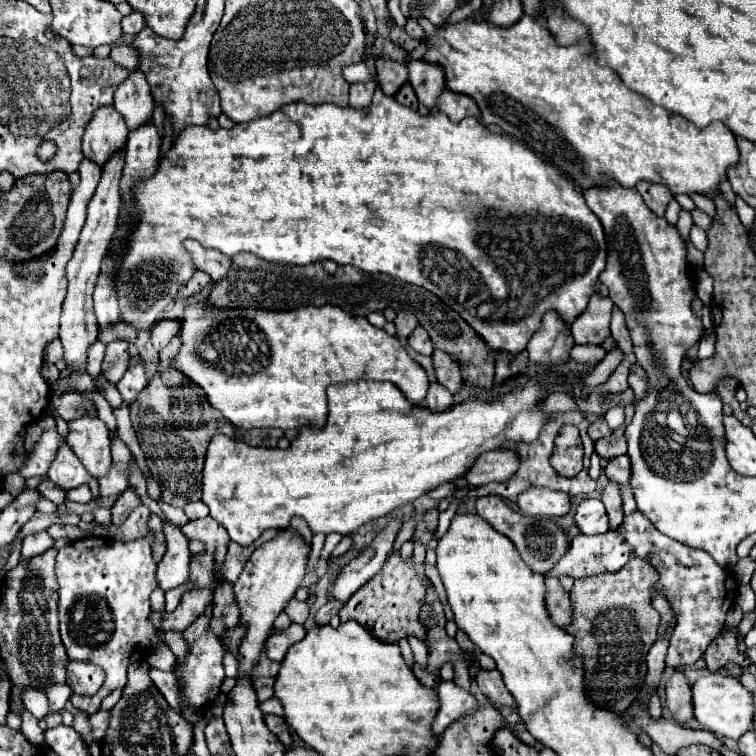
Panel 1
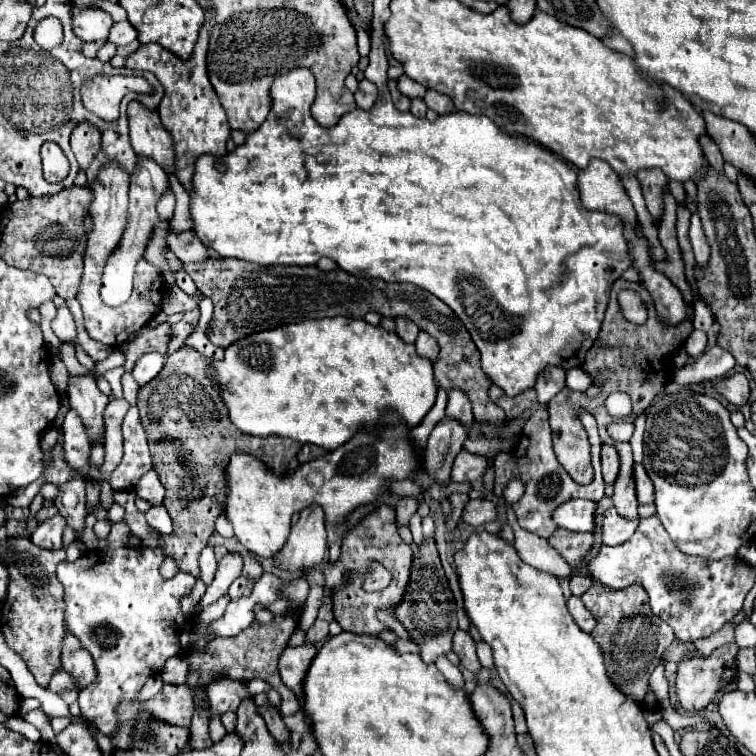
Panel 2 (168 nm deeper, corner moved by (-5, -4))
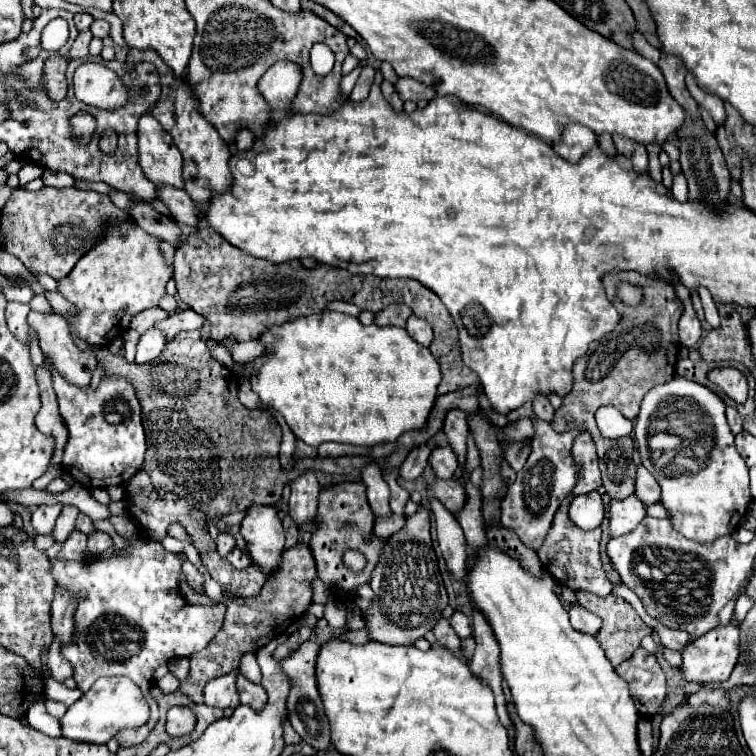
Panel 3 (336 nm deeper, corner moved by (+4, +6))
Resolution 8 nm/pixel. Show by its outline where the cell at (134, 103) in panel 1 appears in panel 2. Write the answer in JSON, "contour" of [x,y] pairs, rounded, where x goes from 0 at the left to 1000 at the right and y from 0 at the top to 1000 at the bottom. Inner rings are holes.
{"contour":[[[172,135],[172,188],[175,188],[175,196],[183,206],[188,209],[198,209],[204,214],[209,214],[220,230],[230,230],[233,225],[233,217],[230,217],[230,188],[222,177],[222,172],[217,172],[212,156],[209,156],[209,148],[198,151],[198,146],[188,143],[185,135]]]}

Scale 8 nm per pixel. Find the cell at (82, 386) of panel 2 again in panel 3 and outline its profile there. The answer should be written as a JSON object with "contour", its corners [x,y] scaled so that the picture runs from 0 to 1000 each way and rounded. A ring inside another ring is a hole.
{"contour":[[[38,413],[36,426],[49,437],[54,463],[60,466],[60,471],[67,474],[75,492],[86,503],[91,503],[91,508],[115,513],[120,508],[120,497],[128,484],[126,471],[120,466],[107,466],[97,455],[89,426],[73,413],[67,415]]]}

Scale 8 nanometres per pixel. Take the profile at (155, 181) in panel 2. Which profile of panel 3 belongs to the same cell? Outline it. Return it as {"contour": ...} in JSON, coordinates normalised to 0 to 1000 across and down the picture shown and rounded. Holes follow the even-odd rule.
{"contour":[[[210,243],[205,246],[205,251],[208,251],[208,265],[213,265],[224,275],[229,291],[234,291],[237,296],[261,296],[258,270],[245,257],[245,251],[224,249],[224,243]]]}

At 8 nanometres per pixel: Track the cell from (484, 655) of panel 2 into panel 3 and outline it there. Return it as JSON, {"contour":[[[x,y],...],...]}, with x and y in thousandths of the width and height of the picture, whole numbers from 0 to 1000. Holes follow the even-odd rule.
{"contour":[[[602,810],[599,815],[597,815],[597,828],[602,831],[602,836],[604,836],[604,841],[610,844],[610,847],[615,847],[615,844],[626,844],[626,831],[623,831],[623,823],[620,823],[620,817],[612,812],[612,810]]]}

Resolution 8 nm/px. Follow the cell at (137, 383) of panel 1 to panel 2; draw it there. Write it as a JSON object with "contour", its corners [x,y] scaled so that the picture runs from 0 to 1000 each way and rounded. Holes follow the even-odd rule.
{"contour":[[[198,466],[198,468],[190,468],[180,479],[175,495],[177,495],[180,505],[188,511],[188,508],[198,505],[214,489],[214,484],[217,484],[217,471],[214,468],[206,468],[206,466]]]}

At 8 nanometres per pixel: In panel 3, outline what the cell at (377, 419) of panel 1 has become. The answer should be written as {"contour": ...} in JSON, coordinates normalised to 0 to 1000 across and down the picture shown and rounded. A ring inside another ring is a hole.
{"contour":[[[332,667],[324,675],[324,685],[319,688],[316,704],[327,717],[327,728],[335,738],[335,746],[345,749],[351,759],[364,754],[372,743],[372,730],[377,720],[374,693],[366,683],[366,672]]]}

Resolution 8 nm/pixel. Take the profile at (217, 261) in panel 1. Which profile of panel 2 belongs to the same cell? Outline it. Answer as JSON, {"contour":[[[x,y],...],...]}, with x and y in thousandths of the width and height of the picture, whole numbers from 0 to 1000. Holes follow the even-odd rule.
{"contour":[[[222,302],[220,307],[220,325],[228,331],[241,349],[254,349],[254,347],[270,347],[275,341],[272,325],[251,307],[230,307]]]}

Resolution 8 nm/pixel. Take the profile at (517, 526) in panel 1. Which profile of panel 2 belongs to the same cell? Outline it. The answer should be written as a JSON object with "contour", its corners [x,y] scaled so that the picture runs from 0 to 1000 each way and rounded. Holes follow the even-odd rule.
{"contour":[[[619,661],[611,675],[611,688],[622,696],[638,696],[656,685],[656,669],[648,661]]]}

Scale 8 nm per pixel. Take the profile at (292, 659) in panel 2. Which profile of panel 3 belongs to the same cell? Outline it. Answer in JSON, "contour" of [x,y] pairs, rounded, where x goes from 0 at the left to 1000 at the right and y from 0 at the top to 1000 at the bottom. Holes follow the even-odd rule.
{"contour":[[[403,849],[398,852],[398,857],[393,857],[393,862],[385,862],[377,873],[369,873],[372,886],[382,894],[382,921],[380,921],[380,937],[382,937],[382,955],[390,963],[390,968],[417,992],[435,992],[438,981],[435,981],[435,958],[430,950],[430,939],[419,915],[419,902],[417,902],[417,870],[422,862],[422,852],[419,849]]]}

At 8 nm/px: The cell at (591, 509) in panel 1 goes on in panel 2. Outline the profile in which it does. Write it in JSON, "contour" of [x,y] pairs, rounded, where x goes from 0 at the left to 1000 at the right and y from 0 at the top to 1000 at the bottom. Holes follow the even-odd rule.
{"contour":[[[807,672],[799,683],[799,704],[796,704],[799,720],[804,722],[825,720],[841,704],[844,693],[847,693],[847,685],[828,688],[815,677],[815,672]]]}

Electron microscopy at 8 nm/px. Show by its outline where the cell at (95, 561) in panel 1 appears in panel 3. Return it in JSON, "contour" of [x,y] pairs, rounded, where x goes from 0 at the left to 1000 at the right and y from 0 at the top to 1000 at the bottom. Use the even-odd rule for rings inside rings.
{"contour":[[[179,712],[171,717],[171,722],[157,730],[147,733],[144,738],[123,738],[123,741],[67,741],[67,757],[75,770],[75,778],[86,778],[97,786],[115,783],[102,796],[99,807],[99,841],[97,852],[83,857],[83,868],[97,878],[99,884],[99,902],[102,910],[112,918],[126,899],[134,894],[168,894],[173,897],[187,915],[192,918],[192,926],[197,931],[197,958],[189,958],[187,963],[171,963],[155,968],[152,979],[160,987],[176,987],[181,981],[189,981],[205,955],[210,952],[208,929],[197,921],[197,910],[202,905],[202,886],[208,881],[221,878],[226,870],[237,868],[253,868],[255,862],[263,862],[282,847],[287,839],[287,831],[292,831],[292,820],[298,817],[298,799],[284,802],[253,802],[242,794],[237,786],[237,762],[239,762],[239,743],[231,733],[221,730],[210,717],[194,717],[187,712]]]}

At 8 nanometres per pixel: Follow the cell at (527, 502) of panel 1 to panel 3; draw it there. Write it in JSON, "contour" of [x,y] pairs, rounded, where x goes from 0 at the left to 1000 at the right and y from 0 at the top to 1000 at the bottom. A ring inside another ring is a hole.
{"contour":[[[792,651],[766,653],[753,667],[753,688],[769,701],[784,701],[798,688],[798,664]]]}

